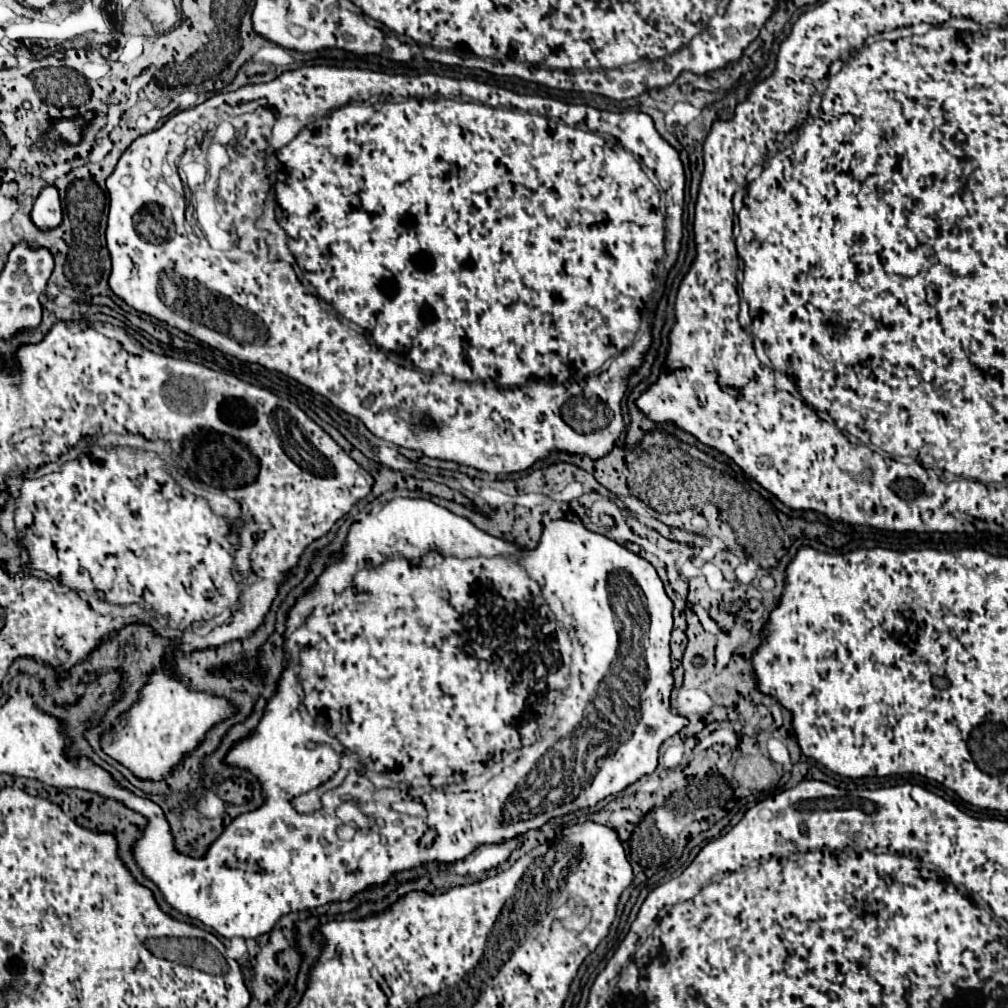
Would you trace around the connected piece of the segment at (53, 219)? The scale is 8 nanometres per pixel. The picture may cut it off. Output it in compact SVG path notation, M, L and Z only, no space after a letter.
M45 186L33 204L31 220L35 222L37 228L49 230L49 228L57 228L61 224L61 216L63 216L63 212L61 212L59 190L55 186Z

